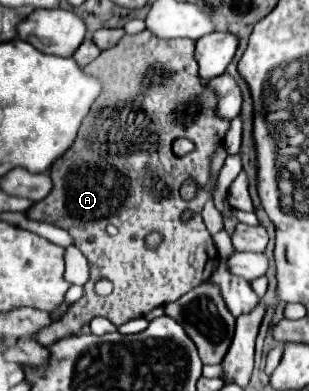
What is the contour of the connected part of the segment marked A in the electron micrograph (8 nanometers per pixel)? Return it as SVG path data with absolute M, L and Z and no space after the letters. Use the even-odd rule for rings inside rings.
M149 30L135 36L125 34L117 46L103 50L91 64L87 64L85 72L103 82L103 92L91 106L75 144L51 166L51 194L41 202L35 202L27 210L27 216L33 220L53 222L55 226L67 230L91 264L91 280L85 284L85 296L75 302L61 320L53 322L37 336L37 342L43 346L51 346L55 340L73 336L95 316L109 318L115 326L125 324L131 318L145 316L149 310L175 302L191 288L199 286L203 280L211 278L217 268L217 248L213 246L211 234L205 230L201 218L201 210L205 202L213 198L217 184L211 184L209 192L201 190L191 202L185 202L179 196L179 188L189 176L193 176L199 186L209 186L211 158L217 152L217 146L223 144L229 130L229 120L221 120L217 116L217 92L213 94L199 76L195 42L189 38L161 40ZM177 138L189 138L195 142L195 150L185 156L175 156L171 146ZM185 210L193 212L193 218L187 222L183 220ZM107 224L115 224L119 234L107 234ZM151 232L161 234L161 244L157 248L147 244L147 236ZM101 278L113 282L113 292L109 296L99 296L93 288Z

